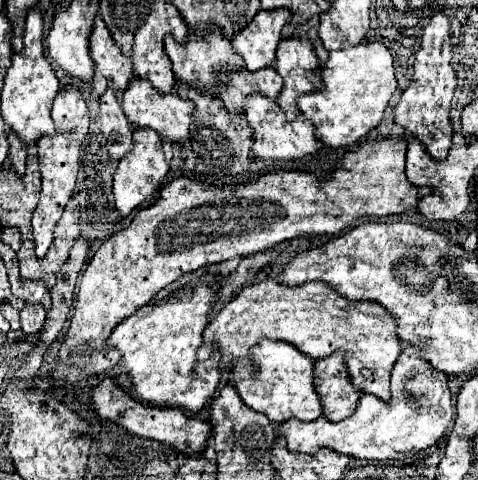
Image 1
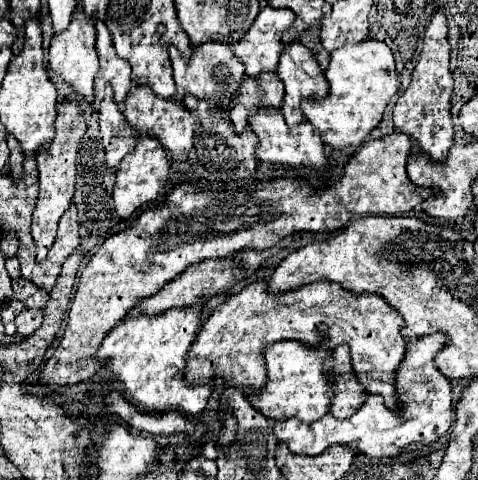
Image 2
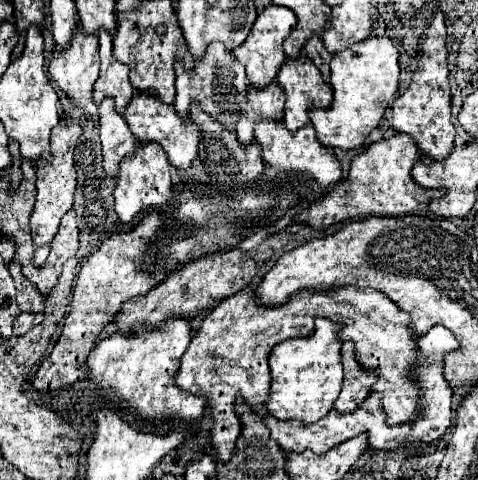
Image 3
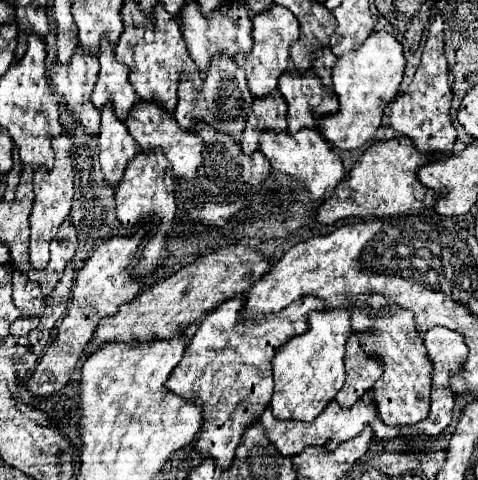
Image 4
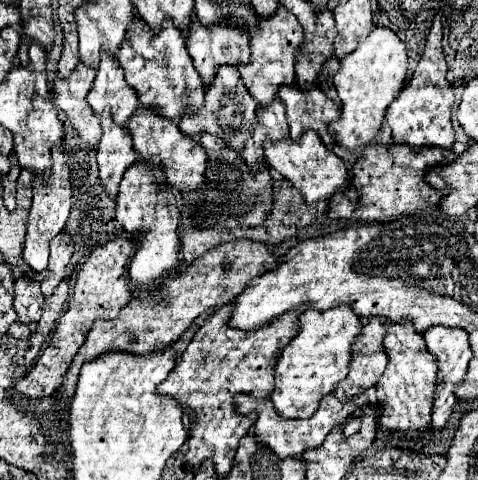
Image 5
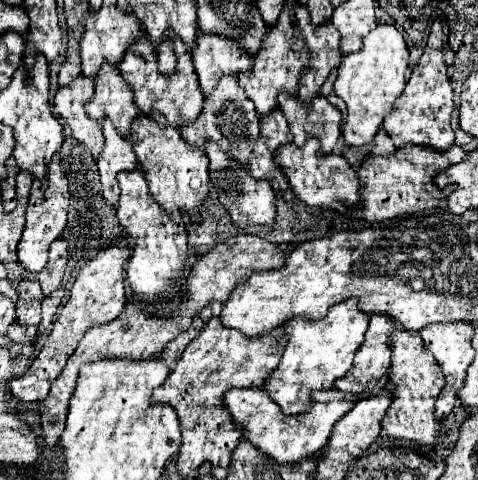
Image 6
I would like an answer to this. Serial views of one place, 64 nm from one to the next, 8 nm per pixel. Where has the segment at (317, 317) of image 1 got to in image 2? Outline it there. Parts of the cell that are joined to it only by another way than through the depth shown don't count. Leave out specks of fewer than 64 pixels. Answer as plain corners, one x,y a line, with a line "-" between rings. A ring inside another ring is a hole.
264,282
248,284
240,292
232,294
222,302
208,320
204,320
198,340
194,340
186,368
184,384
200,386
212,384
214,388
236,388
244,394
262,392
266,384
266,362
264,348
278,340
300,340
304,344
318,344
320,330
318,326
328,326
330,346
348,344
352,354
352,366
358,380
364,384
366,392
382,394
386,408
400,410
396,400
396,368
404,360
408,348
406,338
402,336
404,320
382,296
376,294
354,294
340,284
332,282
314,282
286,294
270,296

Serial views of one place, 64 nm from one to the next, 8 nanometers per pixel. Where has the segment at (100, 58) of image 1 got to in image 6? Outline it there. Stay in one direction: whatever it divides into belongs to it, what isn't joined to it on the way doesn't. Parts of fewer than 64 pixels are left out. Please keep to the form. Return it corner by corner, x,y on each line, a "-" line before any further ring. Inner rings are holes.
104,64
96,80
96,92
86,112
92,120
104,122
110,120
124,138
130,132
132,122
138,118
138,108
132,102
132,90
120,76
120,70

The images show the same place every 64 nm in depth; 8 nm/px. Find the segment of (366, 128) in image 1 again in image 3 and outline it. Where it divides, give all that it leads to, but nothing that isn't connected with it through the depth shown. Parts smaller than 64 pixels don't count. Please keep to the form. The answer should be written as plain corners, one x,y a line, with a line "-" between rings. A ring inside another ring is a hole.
372,36
346,50
334,54
330,62
330,84
334,90
334,102
330,108
310,110
310,122
324,146
332,148
358,148
366,142
368,134
380,124
386,106
398,92
400,78
400,52
392,38

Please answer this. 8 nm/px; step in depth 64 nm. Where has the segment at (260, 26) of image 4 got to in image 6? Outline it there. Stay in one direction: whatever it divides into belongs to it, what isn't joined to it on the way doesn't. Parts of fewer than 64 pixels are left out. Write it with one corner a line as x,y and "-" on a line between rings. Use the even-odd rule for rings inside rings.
284,10
278,24
264,38
264,44
254,58
250,76
244,76
244,74
238,76
238,84
244,88
246,96
254,102
256,114
260,118
264,118
276,108
276,96
280,92
286,92
290,96
294,96
298,92
300,76
306,72
306,68
308,68
308,52
306,52
306,44
302,40
302,32
292,28
292,18
290,18
288,10

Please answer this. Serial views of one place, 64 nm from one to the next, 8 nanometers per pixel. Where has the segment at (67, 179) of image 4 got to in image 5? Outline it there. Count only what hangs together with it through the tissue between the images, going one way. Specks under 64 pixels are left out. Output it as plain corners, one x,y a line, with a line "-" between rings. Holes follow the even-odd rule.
62,146
52,148
52,170
48,174
48,178
40,178
34,176
32,182
32,206
30,206
30,214
28,214
28,230
26,230
26,240
24,240
24,250
22,250
22,258
24,262
34,270
34,272
42,272
48,264
48,244
50,240
62,232
68,214
70,214
70,206
72,206
72,192
70,192
70,168
64,160
62,154

